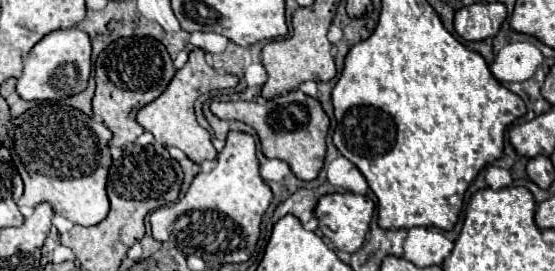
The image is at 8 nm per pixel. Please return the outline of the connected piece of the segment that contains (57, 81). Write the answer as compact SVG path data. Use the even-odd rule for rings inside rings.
M67 28L49 32L39 40L23 66L23 74L17 82L17 92L23 100L61 100L79 94L87 88L91 74L91 40L81 28Z

